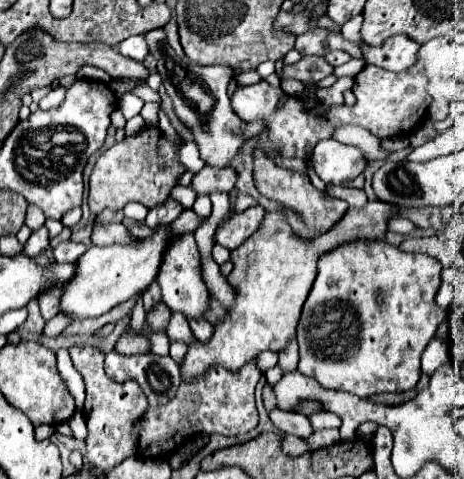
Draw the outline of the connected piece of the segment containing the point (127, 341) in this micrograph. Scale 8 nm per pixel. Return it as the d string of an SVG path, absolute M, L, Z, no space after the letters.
M127 326L127 330L115 344L115 350L121 354L145 354L149 352L149 348L151 348L149 338L145 334L133 334L131 326Z

